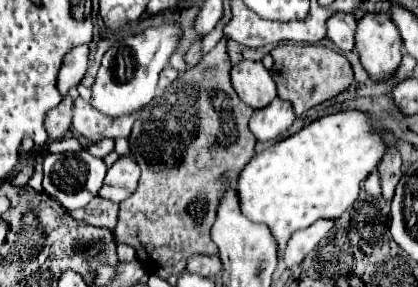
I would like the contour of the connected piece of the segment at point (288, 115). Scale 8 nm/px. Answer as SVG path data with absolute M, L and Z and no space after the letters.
M276 98L264 110L254 110L250 118L250 130L260 142L278 140L294 122L292 104Z

